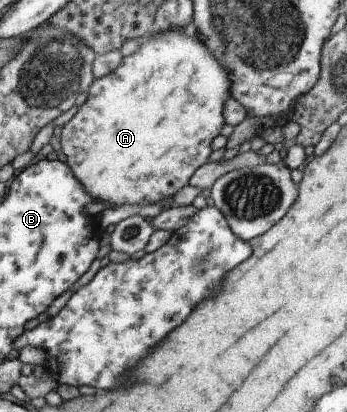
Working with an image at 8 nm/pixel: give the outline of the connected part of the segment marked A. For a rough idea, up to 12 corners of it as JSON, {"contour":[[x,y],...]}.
{"contour":[[195,29],[148,31],[58,137],[108,208],[207,161],[229,81]]}

